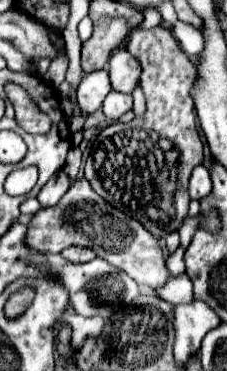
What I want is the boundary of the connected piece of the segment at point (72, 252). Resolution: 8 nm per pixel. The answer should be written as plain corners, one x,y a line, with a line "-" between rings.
68,247
62,251
62,257
66,257
66,261
70,261
70,263
88,263
96,257
96,253
92,249
84,249
84,247

